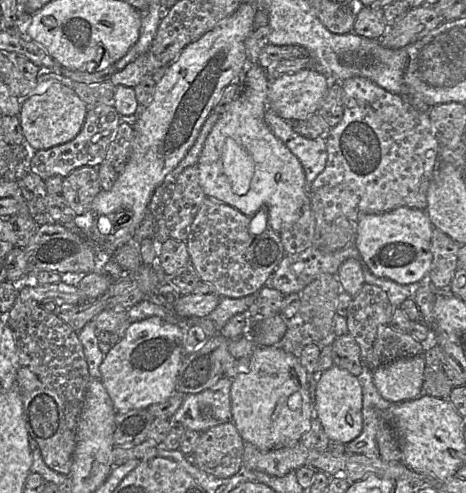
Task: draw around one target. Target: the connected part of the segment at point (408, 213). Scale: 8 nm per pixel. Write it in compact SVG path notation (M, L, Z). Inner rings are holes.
M399 207L379 214L364 214L357 224L354 244L370 272L400 284L419 283L428 279L432 263L433 224L425 210Z

